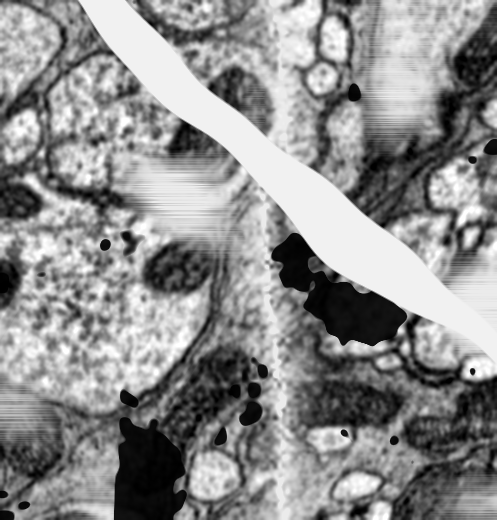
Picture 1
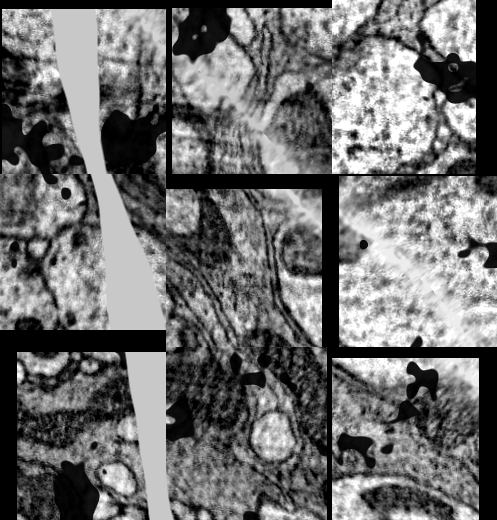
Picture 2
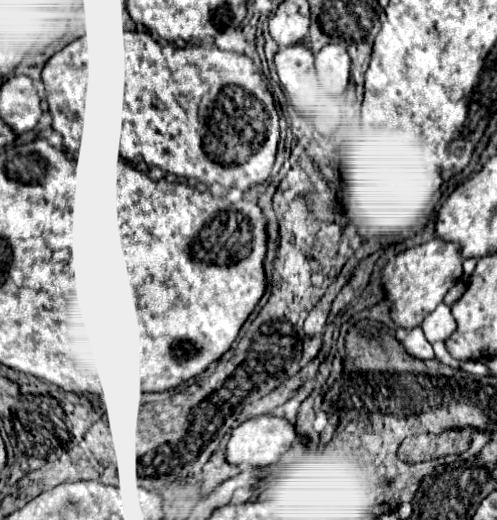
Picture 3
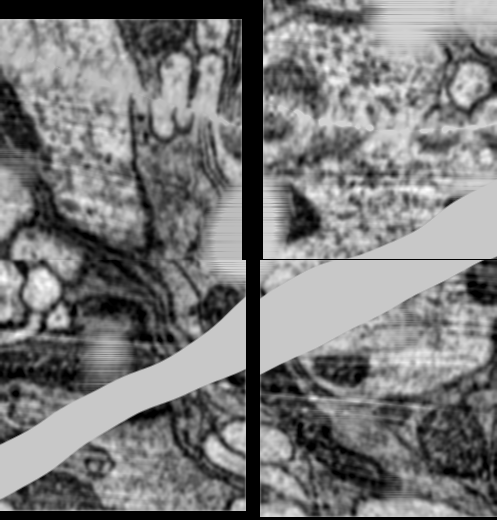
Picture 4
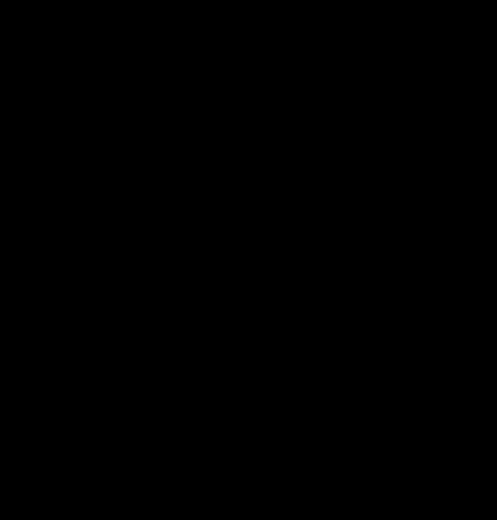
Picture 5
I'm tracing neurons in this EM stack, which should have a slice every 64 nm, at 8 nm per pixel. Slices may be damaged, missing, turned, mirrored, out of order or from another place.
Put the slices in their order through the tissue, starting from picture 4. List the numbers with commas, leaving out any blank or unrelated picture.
4, 3, 1, 2

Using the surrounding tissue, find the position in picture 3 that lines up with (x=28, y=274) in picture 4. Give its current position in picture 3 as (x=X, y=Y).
(x=452, y=307)

